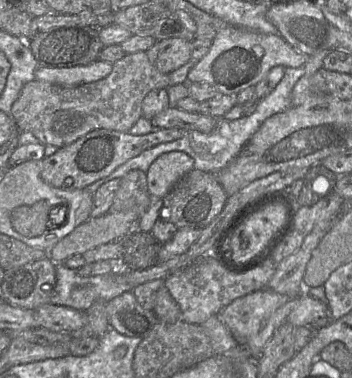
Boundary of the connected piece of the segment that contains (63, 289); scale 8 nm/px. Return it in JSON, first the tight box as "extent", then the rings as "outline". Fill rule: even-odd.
{"extent":[50,258,133,311],"outline":[[[122,258],[117,259],[115,268],[109,274],[97,276],[82,276],[76,269],[70,269],[64,263],[56,264],[56,285],[50,304],[71,307],[79,311],[87,310],[96,301],[109,301],[123,292],[132,291],[133,288],[126,283],[123,275],[129,269],[125,267]]]}

